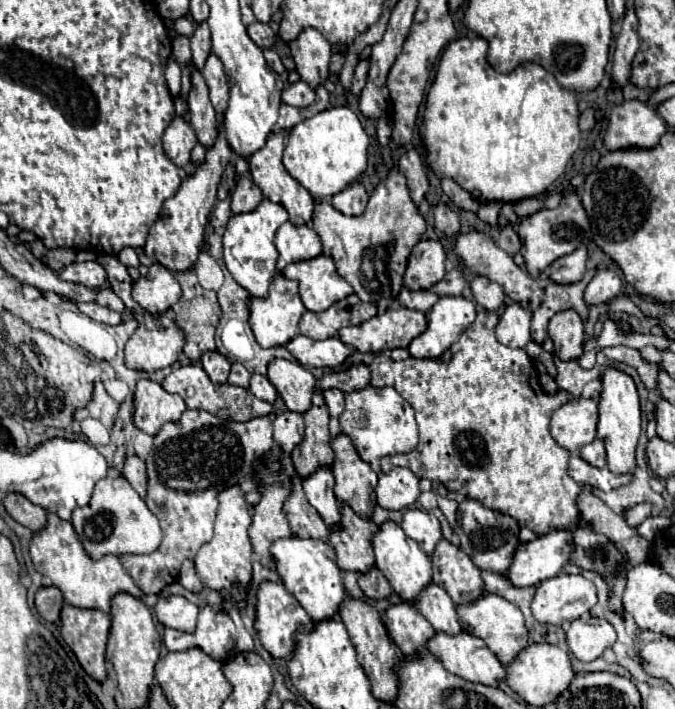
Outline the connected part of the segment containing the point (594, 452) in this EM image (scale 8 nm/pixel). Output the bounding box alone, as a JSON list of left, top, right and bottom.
[578,439,606,469]

